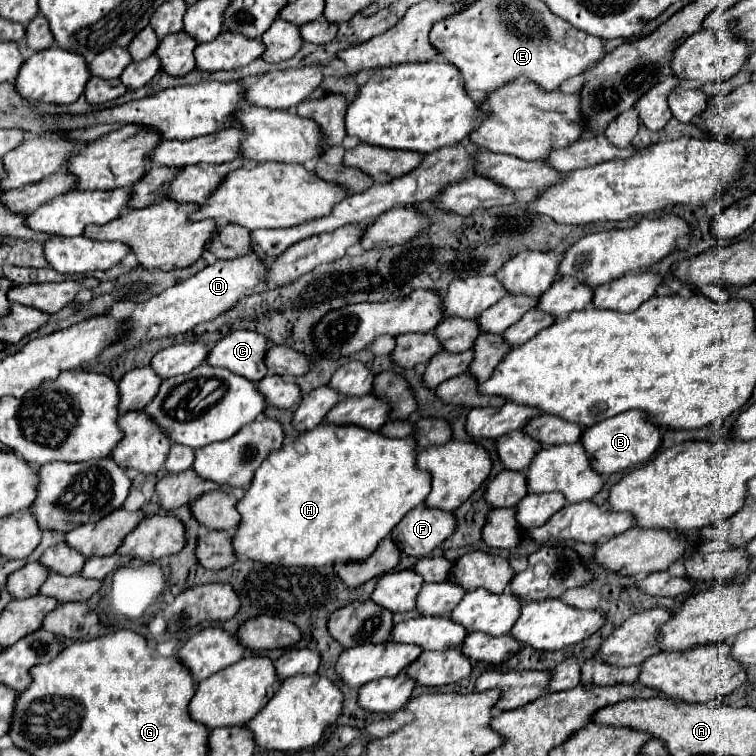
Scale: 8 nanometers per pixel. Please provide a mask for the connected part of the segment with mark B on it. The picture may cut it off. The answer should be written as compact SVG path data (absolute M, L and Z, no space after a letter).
M641 411L619 413L611 419L595 423L589 429L583 429L583 433L581 433L581 445L589 457L591 469L605 477L611 473L617 473L617 471L625 471L625 469L643 465L655 453L659 443L661 443L659 427L649 423L645 419L645 413L641 413Z

